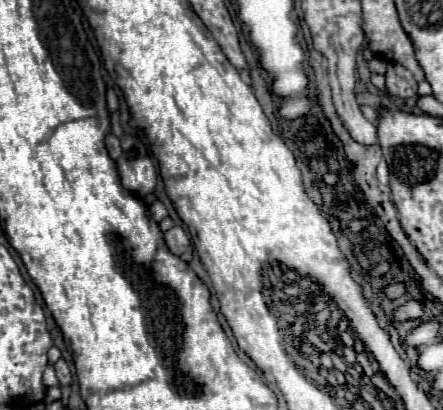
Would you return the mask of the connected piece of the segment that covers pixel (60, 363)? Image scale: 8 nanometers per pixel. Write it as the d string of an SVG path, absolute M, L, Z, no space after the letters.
M58 359L56 365L54 365L54 369L56 369L56 377L58 377L60 385L70 385L72 375L70 375L70 369L68 369L66 361L64 361L64 359Z

